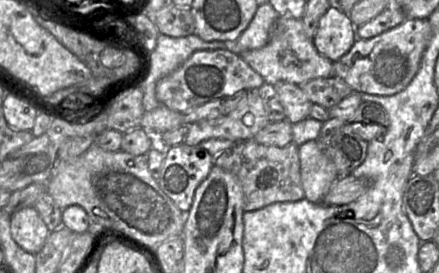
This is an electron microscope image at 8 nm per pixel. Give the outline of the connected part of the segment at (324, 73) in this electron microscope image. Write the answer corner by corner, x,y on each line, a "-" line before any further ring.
278,17
268,43
260,49
242,52
239,56
263,77
268,86
274,86
277,82
299,85
315,78
333,76
333,62
316,50
312,39
304,32
302,20
292,17

